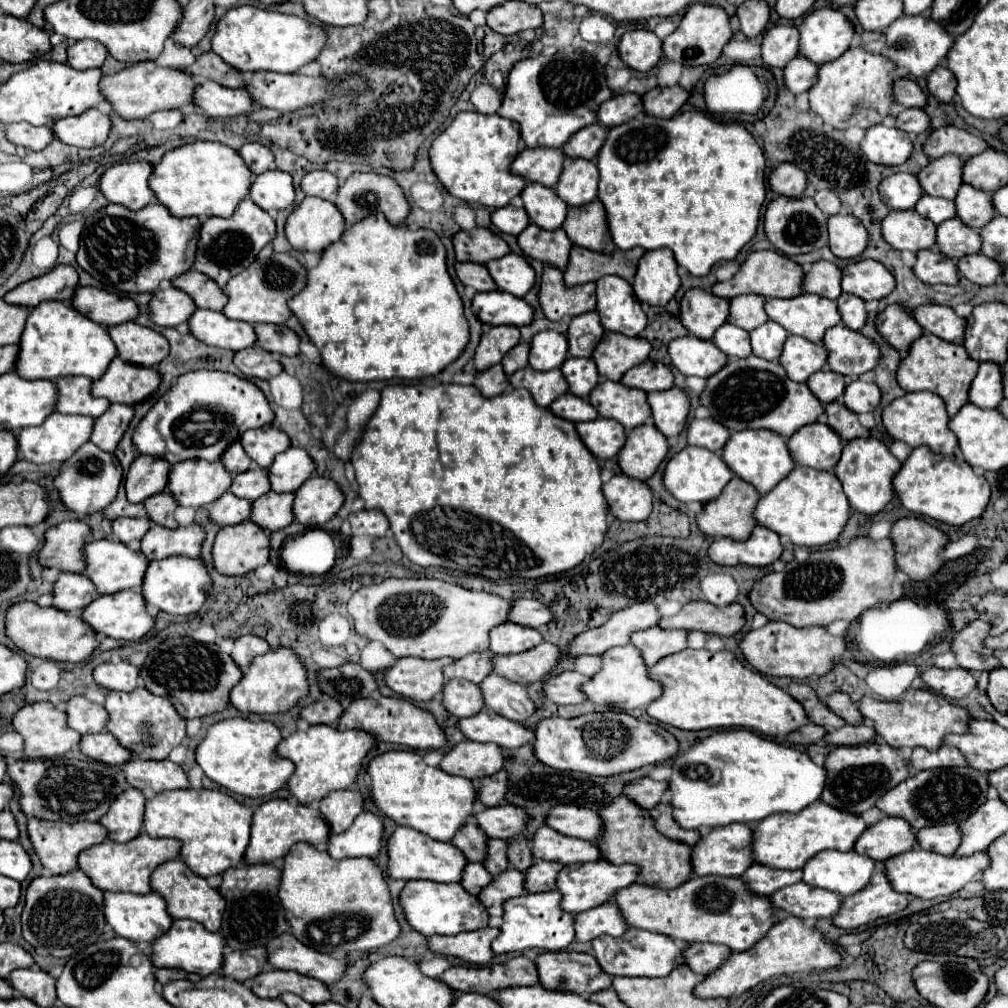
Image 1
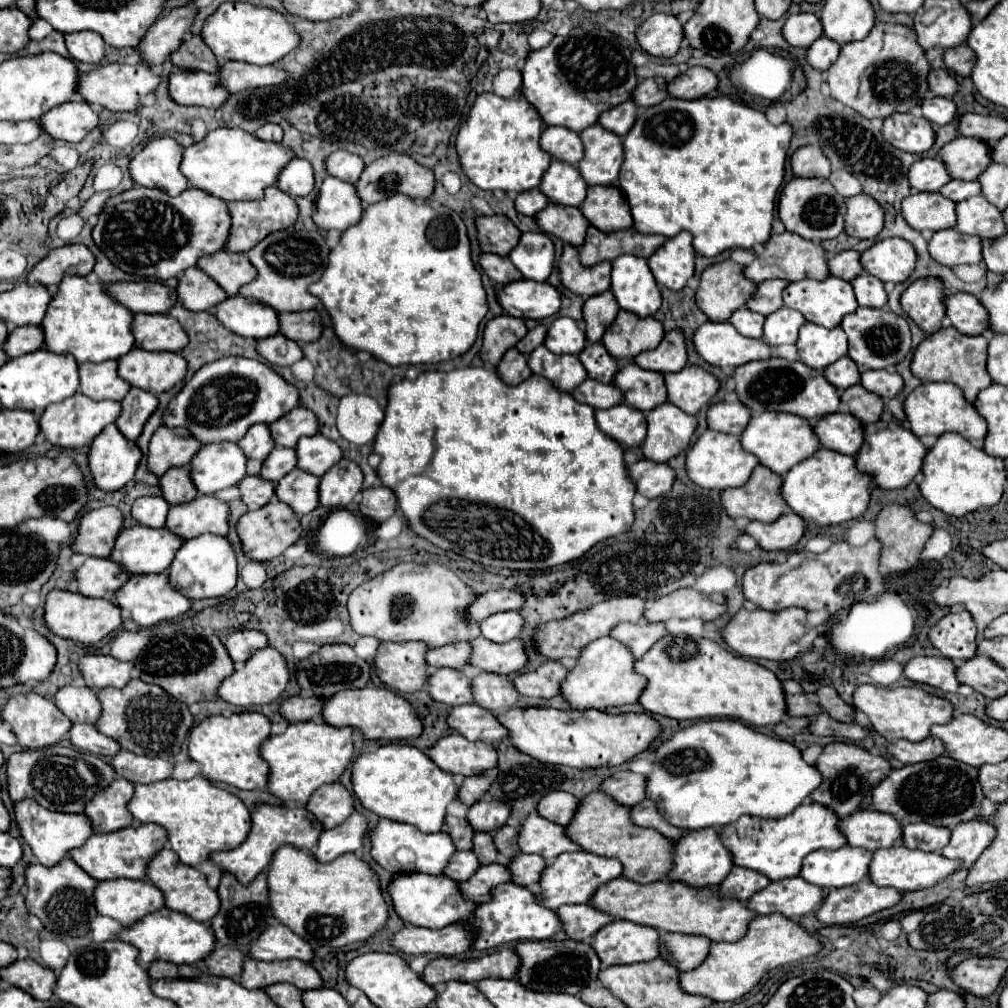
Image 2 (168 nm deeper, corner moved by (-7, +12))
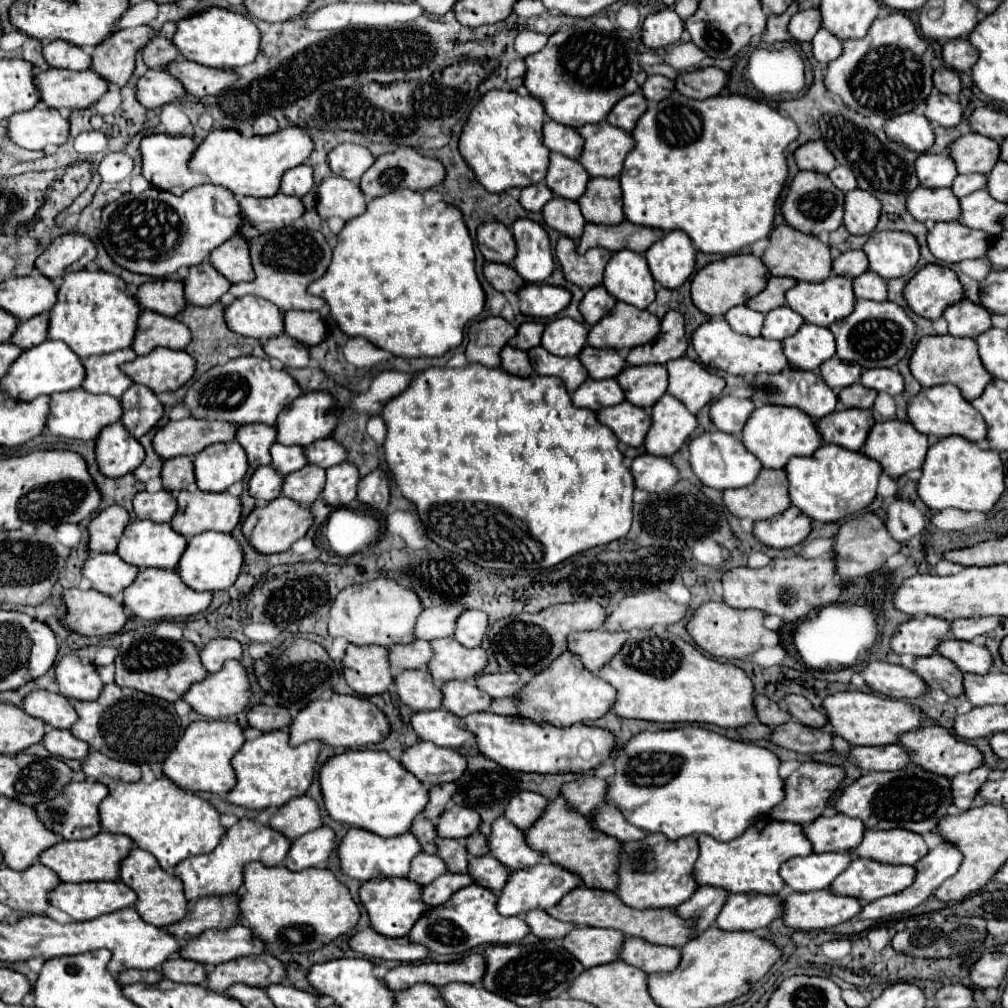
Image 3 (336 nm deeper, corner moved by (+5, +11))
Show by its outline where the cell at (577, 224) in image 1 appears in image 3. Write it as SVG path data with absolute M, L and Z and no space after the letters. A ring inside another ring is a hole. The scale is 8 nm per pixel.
M590 178L584 196L578 200L586 222L620 224L624 220L622 196L618 178Z

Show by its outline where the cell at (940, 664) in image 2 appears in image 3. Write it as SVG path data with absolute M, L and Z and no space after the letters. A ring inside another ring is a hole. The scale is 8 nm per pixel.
M870 662L866 668L860 670L864 682L878 694L904 700L916 698L926 692L924 684L920 684L918 676L912 676L904 666L892 666L886 662Z

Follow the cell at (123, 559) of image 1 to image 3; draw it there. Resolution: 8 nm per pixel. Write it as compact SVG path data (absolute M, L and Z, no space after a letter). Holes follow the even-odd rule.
M134 520L120 538L118 554L138 568L176 568L186 544L170 524Z

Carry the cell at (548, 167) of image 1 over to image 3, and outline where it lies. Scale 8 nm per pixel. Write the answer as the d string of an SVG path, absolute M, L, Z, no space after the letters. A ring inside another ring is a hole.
M550 120L544 124L544 144L554 152L566 154L568 158L578 158L584 148L584 138L576 128Z

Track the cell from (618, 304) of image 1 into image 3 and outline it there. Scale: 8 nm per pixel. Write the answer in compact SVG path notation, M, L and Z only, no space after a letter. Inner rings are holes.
M620 250L612 256L604 272L604 286L612 296L636 308L646 308L656 298L648 262L632 250Z

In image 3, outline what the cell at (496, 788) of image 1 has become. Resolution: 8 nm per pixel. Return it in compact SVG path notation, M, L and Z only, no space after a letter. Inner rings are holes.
M452 782L432 786L430 792L428 792L428 794L430 794L430 800L428 800L426 808L422 810L424 818L428 818L428 820L434 822L434 820L440 816L440 812L444 812L446 804L448 804L450 798L452 798L452 792L456 792L456 784L452 784Z

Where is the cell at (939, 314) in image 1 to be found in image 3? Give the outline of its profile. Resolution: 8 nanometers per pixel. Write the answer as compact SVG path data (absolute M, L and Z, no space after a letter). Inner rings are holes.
M968 298L952 304L944 312L944 318L948 320L948 332L952 336L978 338L982 332L992 328L990 312L984 306L970 302Z

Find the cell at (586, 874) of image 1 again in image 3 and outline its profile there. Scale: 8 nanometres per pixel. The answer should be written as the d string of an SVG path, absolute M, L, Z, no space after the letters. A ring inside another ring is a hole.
M538 862L530 868L510 872L500 896L496 898L496 908L502 916L520 916L534 908L548 910L548 908L552 908L552 904L558 904L560 898L564 894L568 894L568 890L576 888L578 884L580 884L580 880L576 880L572 874L564 872L562 868L556 868L554 864L548 864L548 862Z

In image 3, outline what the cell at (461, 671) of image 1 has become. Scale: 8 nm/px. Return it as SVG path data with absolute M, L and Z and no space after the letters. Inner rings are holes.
M416 640L414 644L396 644L388 652L388 662L394 672L410 670L410 668L424 668L432 658L430 642Z

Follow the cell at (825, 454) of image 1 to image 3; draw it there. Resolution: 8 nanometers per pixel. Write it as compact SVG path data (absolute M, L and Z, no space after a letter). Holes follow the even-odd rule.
M848 408L832 412L816 422L824 442L844 446L848 450L860 450L874 424L874 412L862 408Z

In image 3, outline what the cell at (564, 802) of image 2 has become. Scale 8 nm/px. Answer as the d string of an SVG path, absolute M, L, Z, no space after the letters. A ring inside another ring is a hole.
M518 792L514 798L510 798L504 818L512 820L516 828L524 830L528 824L532 824L532 820L536 820L536 816L540 816L540 812L544 812L544 804L548 802L536 792Z

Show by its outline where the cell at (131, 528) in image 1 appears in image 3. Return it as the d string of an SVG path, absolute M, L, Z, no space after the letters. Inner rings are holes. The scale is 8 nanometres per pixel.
M158 490L158 492L138 492L134 496L134 512L142 520L152 522L170 522L176 514L178 502L170 490Z

